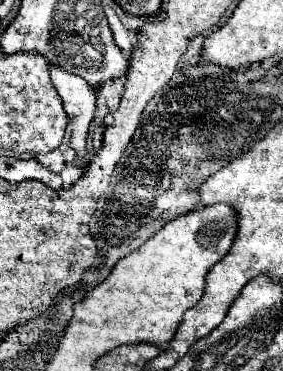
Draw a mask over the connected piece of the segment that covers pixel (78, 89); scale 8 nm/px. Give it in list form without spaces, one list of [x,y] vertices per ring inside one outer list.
[[[51,65],[51,81],[61,95],[63,109],[69,111],[69,121],[71,121],[71,141],[69,147],[73,149],[83,149],[77,151],[79,155],[87,154],[87,136],[89,125],[95,115],[95,91],[87,85],[77,75],[61,71],[57,65]]]

